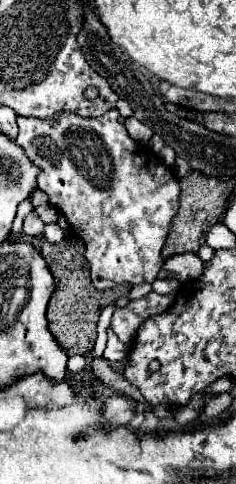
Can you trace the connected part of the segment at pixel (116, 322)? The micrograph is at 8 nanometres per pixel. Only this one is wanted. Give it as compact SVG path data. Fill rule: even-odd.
M149 292L139 300L131 300L125 308L117 308L111 318L111 328L119 336L121 342L131 344L137 328L151 314L161 314L171 306L171 296L161 296L157 292Z

